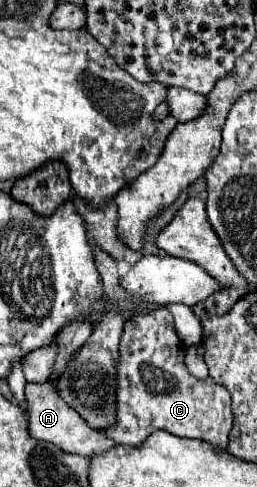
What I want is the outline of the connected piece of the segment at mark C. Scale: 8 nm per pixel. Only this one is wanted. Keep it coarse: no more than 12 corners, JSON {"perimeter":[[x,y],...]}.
{"perimeter":[[166,308],[126,320],[116,424],[228,446],[230,394],[196,380]]}

